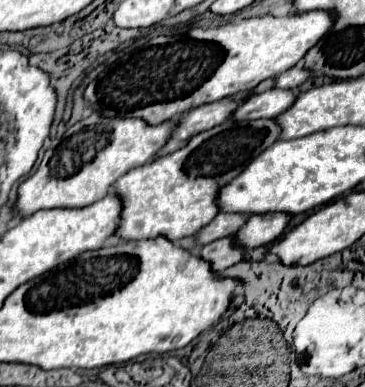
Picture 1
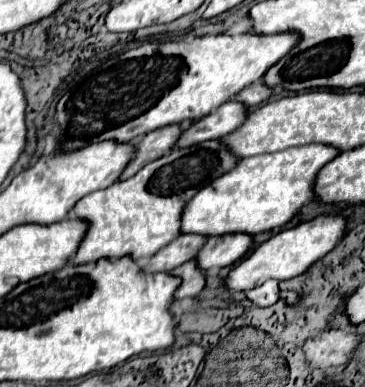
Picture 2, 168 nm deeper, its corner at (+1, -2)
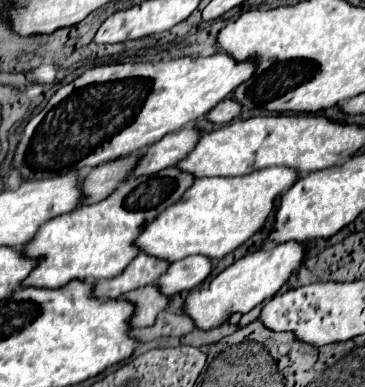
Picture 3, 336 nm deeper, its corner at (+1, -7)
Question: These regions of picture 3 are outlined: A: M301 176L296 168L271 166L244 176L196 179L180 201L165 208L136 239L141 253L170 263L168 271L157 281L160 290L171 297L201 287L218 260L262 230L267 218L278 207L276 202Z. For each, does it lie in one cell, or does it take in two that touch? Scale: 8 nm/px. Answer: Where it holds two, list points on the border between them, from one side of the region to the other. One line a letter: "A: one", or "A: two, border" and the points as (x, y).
A: two, border (215, 262), (207, 255), (193, 254), (170, 263)

